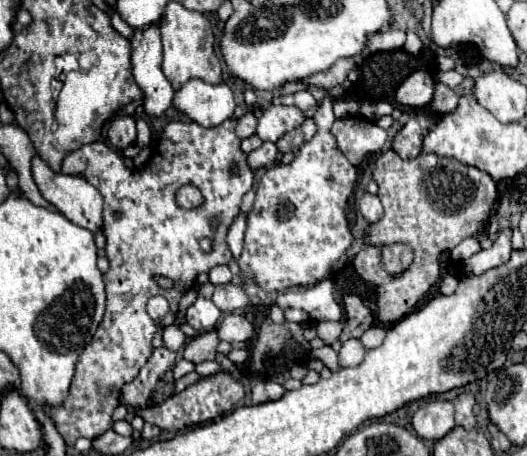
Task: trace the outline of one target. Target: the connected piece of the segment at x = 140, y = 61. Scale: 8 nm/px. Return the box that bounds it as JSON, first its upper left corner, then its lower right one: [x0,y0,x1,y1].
[132,24,174,116]

